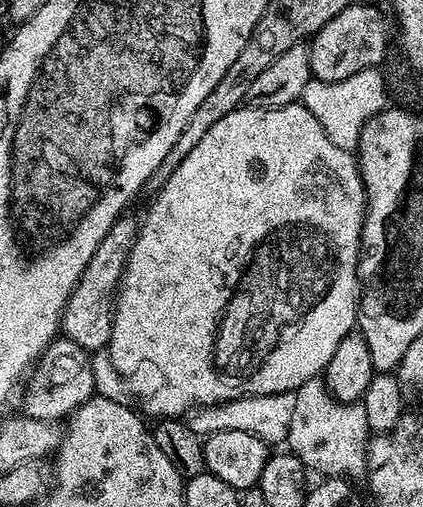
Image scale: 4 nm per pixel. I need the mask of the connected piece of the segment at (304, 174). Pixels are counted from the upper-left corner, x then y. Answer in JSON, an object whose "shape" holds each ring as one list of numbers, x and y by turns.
{"shape":[[298,101,282,107,242,105,236,107,231,113,227,113,227,117,215,121,215,125,211,125,211,129,207,129,206,135,199,140,199,145,195,145,195,149,191,149,191,153,187,153,187,157,183,157,183,161,179,161,179,169,175,169,175,173,171,173,169,180,162,185,160,191,152,196,152,199,153,204,150,205,149,212,146,213,145,219,143,215,140,220,137,240,129,251,129,261,125,264,125,273,121,276,121,286,117,289,117,298,113,309,113,328,107,348,108,366,117,370,119,377,125,382,126,392,137,398,136,406,146,416,153,415,152,417,157,419,175,419,188,416,194,409,215,407,219,403,229,403,233,399,242,399,248,395,295,392,305,382,318,378,331,361,335,348,339,346,339,341,343,341,343,337,347,337,350,331,357,327,357,305,359,302,357,257,361,254,361,227,365,223,365,186,361,180,361,170,357,168,354,152,336,147,327,137,323,125,319,125,319,121,309,112,309,108,304,102]]}

